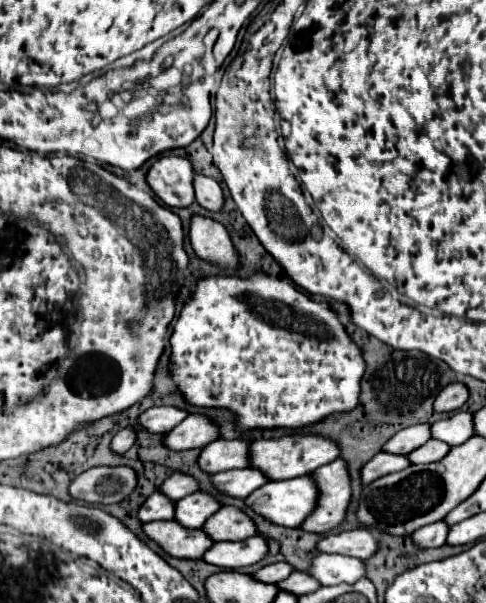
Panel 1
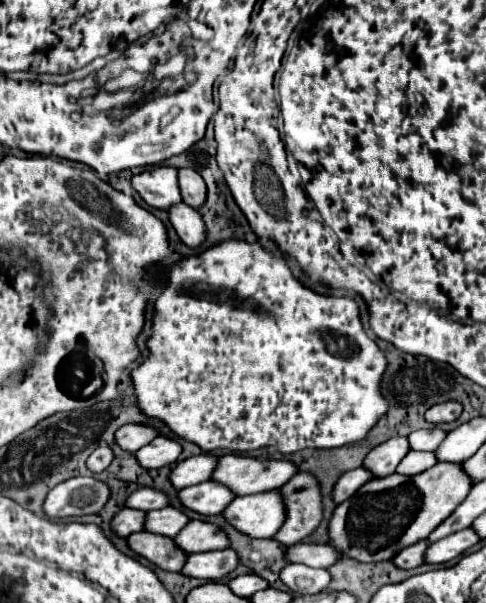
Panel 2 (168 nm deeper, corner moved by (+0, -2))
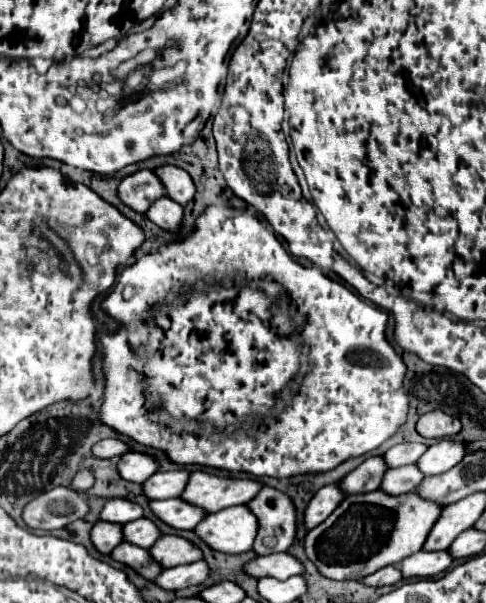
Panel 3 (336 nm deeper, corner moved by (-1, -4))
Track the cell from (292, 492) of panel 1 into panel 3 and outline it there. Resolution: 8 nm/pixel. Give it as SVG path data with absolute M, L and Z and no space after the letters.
M245 505L227 507L201 519L193 531L213 551L239 555L251 549L257 535L257 519Z

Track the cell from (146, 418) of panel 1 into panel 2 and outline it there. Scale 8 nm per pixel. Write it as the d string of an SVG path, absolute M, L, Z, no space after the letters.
M130 423L130 425L122 425L116 431L116 441L122 449L136 453L140 447L148 445L154 437L158 435L158 431L150 425L142 425L142 423Z

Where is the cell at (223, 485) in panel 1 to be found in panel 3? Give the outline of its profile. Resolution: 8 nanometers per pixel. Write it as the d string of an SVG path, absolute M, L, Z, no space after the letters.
M165 499L165 501L151 501L149 509L157 519L161 519L165 525L179 529L179 531L191 531L205 513L199 507L193 507L181 499Z

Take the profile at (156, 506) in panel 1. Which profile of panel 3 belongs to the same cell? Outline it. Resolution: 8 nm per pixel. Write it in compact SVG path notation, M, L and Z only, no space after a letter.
M97 521L89 535L91 535L93 547L103 555L109 555L123 541L121 525L117 525L117 523L101 523L101 521Z

